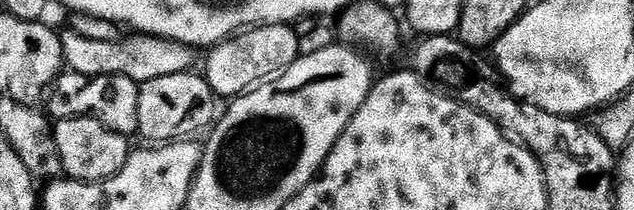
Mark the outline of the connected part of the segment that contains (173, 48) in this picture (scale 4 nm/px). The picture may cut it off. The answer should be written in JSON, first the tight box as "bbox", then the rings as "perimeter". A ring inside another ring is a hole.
{"bbox":[60,31,194,84],"perimeter":[[[77,31],[60,32],[61,45],[67,49],[67,70],[71,73],[85,75],[88,79],[103,77],[104,75],[126,75],[131,81],[143,84],[147,81],[155,81],[155,77],[171,77],[171,73],[192,72],[194,48],[186,43],[176,43],[170,39],[161,39],[157,35],[143,35],[140,33],[130,34],[130,39],[121,39],[116,43],[113,39],[88,39]]]}

